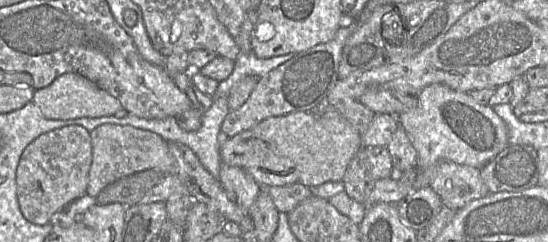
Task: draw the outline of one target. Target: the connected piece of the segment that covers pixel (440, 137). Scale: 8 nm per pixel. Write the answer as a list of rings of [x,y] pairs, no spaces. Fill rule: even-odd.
[[[443,84],[426,86],[417,95],[417,105],[396,116],[418,154],[419,173],[412,186],[404,186],[390,178],[378,180],[369,194],[369,204],[398,204],[411,193],[427,186],[425,170],[440,160],[481,169],[508,145],[508,129],[504,121],[487,105],[477,103],[468,93]]]

